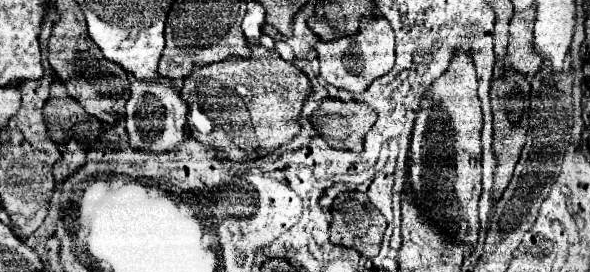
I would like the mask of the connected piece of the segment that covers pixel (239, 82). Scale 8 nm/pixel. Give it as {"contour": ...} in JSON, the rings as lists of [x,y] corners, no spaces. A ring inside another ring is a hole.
{"contour":[[[246,42],[252,48],[252,58],[226,58],[222,62],[212,62],[208,66],[194,66],[192,72],[184,78],[184,86],[180,90],[182,98],[188,104],[188,128],[190,134],[208,142],[214,148],[220,148],[222,156],[228,160],[254,160],[278,148],[280,144],[292,140],[300,132],[300,108],[302,100],[310,94],[310,80],[302,70],[298,70],[292,62],[280,58],[278,52],[264,48],[260,42]],[[208,120],[212,120],[212,130],[208,130]]]}

